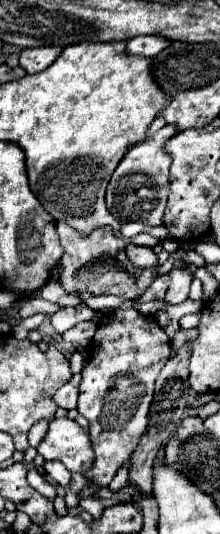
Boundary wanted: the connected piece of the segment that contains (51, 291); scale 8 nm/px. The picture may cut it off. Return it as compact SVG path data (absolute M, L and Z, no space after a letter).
M50 279L50 281L42 287L42 291L38 291L36 295L44 297L44 299L48 299L48 301L52 301L52 303L58 303L58 299L64 295L64 289L56 283L56 279Z

